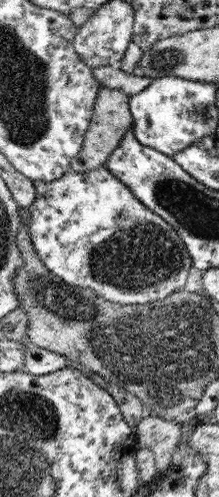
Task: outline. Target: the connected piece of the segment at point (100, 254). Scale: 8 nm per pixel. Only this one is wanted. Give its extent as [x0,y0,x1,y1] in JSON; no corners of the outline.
[20,165,192,305]

